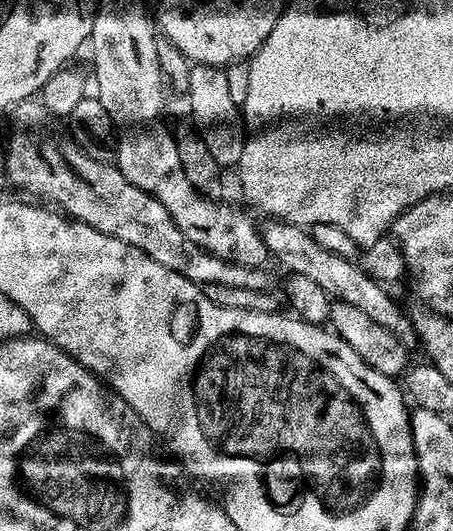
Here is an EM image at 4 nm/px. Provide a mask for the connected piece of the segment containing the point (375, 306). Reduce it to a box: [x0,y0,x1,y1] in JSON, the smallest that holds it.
[261,220,416,348]

